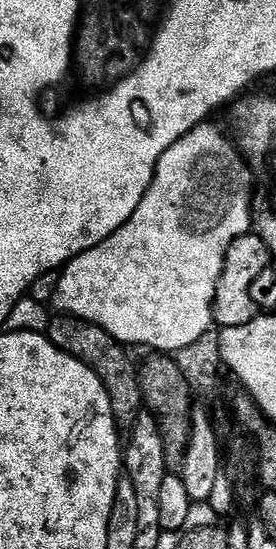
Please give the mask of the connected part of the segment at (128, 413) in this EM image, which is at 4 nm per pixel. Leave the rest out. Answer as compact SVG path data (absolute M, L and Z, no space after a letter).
M58 313L50 317L47 336L57 345L60 350L75 356L107 388L107 396L111 400L111 412L117 422L118 431L128 432L135 428L135 420L143 412L143 403L141 400L141 385L137 379L139 370L129 359L130 351L122 343L116 342L106 330L99 328L99 324L91 324L82 318L76 318L70 314Z

